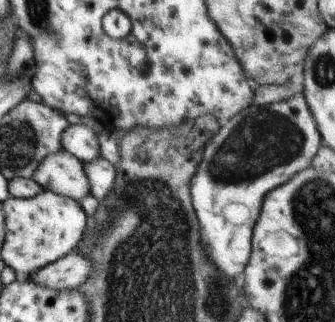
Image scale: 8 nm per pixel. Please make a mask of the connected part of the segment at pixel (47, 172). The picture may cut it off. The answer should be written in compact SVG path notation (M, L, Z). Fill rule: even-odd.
M64 149L48 154L38 164L33 179L43 189L68 196L78 203L91 194L83 163Z

